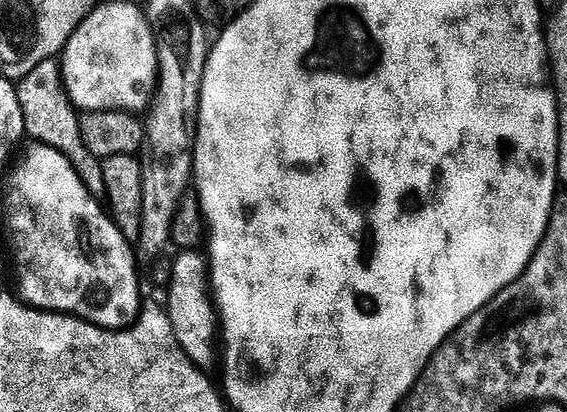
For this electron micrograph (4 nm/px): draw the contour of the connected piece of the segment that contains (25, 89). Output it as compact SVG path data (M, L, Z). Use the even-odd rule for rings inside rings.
M61 60L38 64L33 71L28 71L28 75L24 75L22 80L17 82L16 88L20 99L20 111L24 115L26 137L31 142L60 151L60 155L64 155L74 164L76 175L80 175L84 187L88 187L90 194L99 199L105 198L106 184L102 161L93 154L85 142L84 135L81 134L80 113L74 108L70 96L66 94Z

